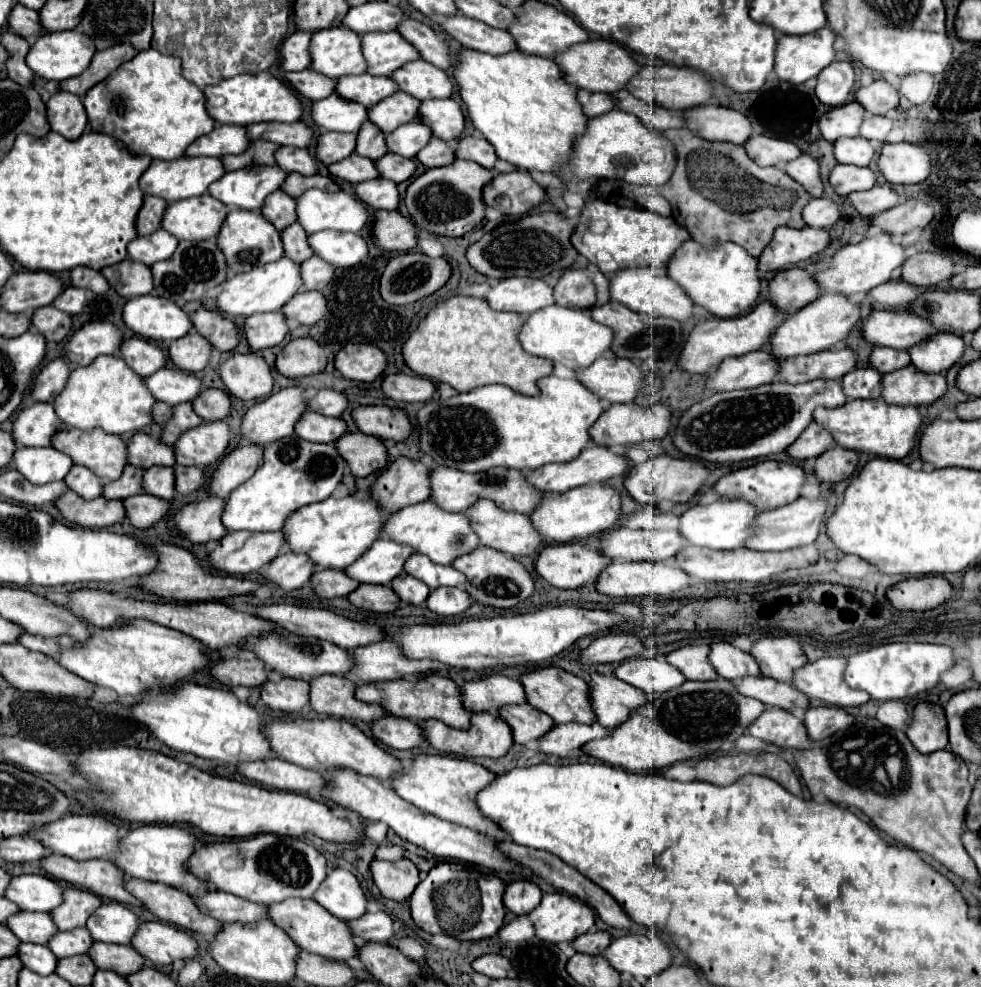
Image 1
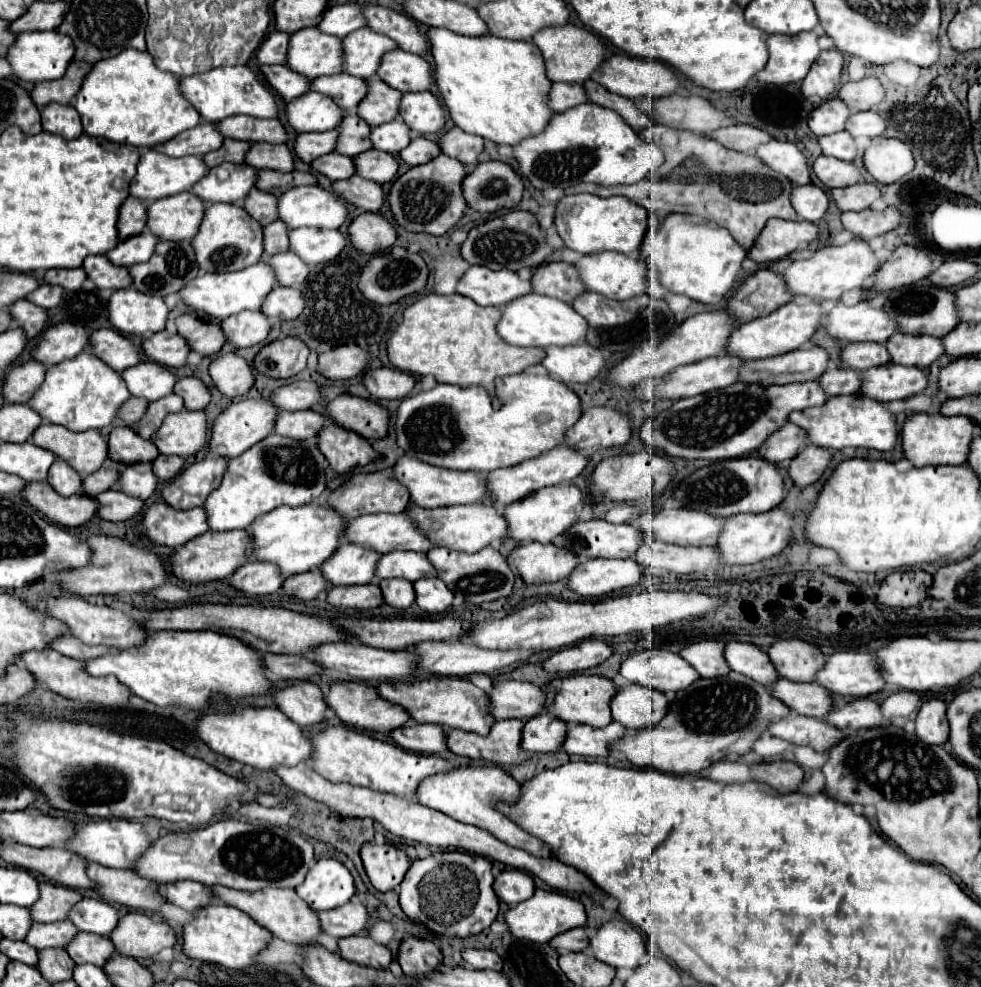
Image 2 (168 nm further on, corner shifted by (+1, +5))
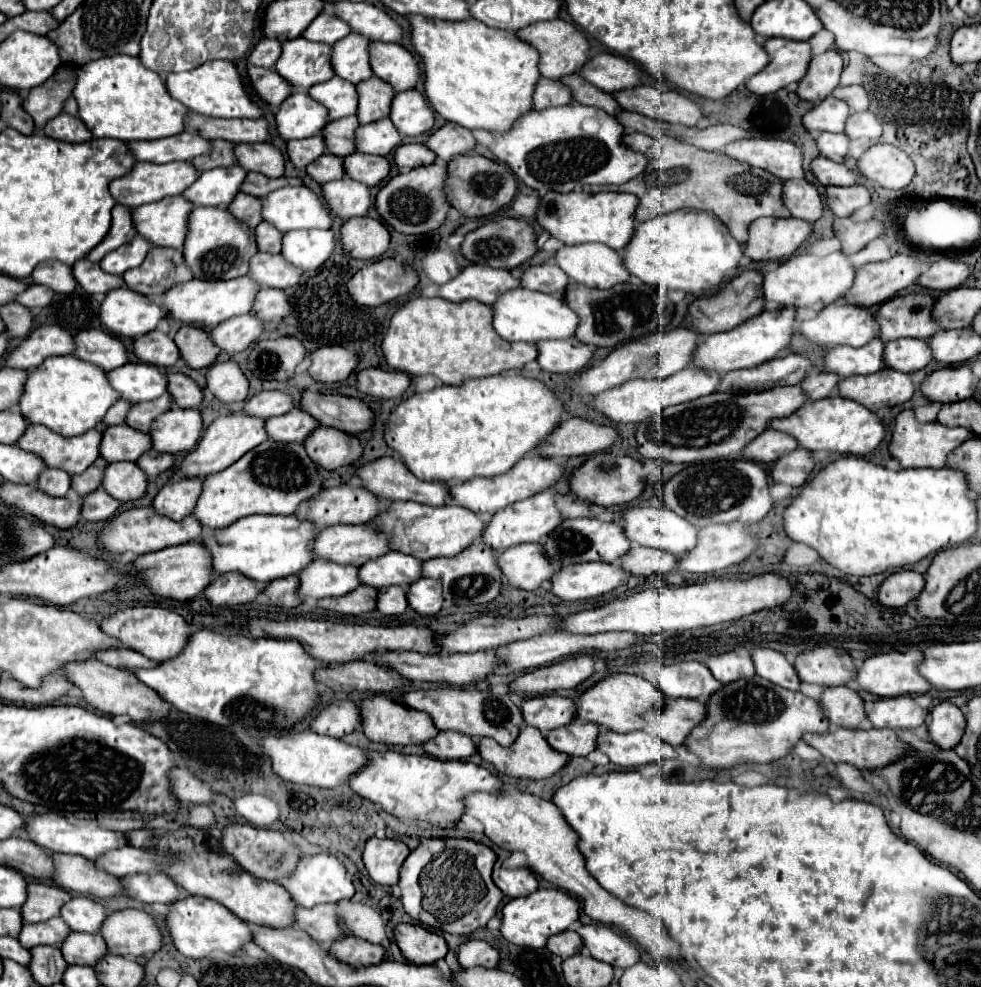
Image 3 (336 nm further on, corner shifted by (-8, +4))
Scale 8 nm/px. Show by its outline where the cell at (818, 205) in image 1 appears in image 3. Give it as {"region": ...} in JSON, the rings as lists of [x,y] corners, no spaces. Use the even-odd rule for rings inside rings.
{"region":[[[805,180],[783,182],[783,204],[793,218],[815,222],[823,212],[823,196],[819,190]]]}

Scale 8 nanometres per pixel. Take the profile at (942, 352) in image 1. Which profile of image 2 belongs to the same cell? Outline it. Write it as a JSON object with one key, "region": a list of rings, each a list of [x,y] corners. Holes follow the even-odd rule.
{"region":[[[896,333],[886,341],[886,349],[890,351],[894,363],[914,365],[920,369],[928,369],[936,359],[944,355],[942,339],[932,335]]]}

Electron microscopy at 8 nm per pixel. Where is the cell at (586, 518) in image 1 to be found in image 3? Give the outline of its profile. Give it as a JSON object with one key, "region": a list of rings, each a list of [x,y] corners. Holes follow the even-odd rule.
{"region":[[[551,490],[539,492],[527,500],[519,500],[517,504],[509,504],[507,508],[495,512],[487,522],[481,540],[493,550],[505,550],[509,546],[517,546],[523,542],[539,542],[545,540],[549,532],[553,532],[561,522],[561,514],[555,508],[555,494]]]}

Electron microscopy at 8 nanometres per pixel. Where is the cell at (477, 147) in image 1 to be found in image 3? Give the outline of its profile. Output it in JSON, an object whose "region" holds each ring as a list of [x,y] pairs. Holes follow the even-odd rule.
{"region":[[[447,122],[445,126],[429,134],[429,138],[425,140],[425,146],[435,152],[439,162],[449,162],[457,154],[473,152],[475,138],[467,128]]]}

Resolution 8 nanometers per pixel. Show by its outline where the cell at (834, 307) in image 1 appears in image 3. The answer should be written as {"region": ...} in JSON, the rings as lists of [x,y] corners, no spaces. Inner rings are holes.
{"region":[[[781,308],[781,310],[763,310],[755,320],[741,324],[741,328],[733,328],[727,332],[711,334],[703,338],[703,344],[695,348],[695,364],[697,368],[713,368],[715,372],[731,372],[741,368],[759,366],[771,358],[777,358],[781,352],[787,350],[789,340],[795,332],[795,308]]]}

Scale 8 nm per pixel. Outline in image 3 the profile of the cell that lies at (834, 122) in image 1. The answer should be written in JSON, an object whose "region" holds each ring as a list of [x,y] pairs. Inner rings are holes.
{"region":[[[829,96],[827,100],[823,100],[819,106],[815,106],[813,110],[809,110],[803,116],[803,126],[811,134],[817,134],[817,132],[843,132],[849,112],[851,110],[845,102]]]}

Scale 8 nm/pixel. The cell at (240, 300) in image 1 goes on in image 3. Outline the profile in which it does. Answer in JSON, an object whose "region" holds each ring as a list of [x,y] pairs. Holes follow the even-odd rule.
{"region":[[[241,276],[235,280],[217,280],[217,282],[189,280],[189,282],[171,286],[163,294],[163,308],[177,322],[199,326],[199,328],[207,330],[207,328],[213,328],[233,316],[249,314],[257,290],[259,290],[259,284],[255,284],[249,276]]]}

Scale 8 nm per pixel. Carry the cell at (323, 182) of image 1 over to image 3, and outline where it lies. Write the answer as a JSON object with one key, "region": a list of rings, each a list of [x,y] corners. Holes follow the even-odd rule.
{"region":[[[247,172],[245,180],[243,180],[241,192],[257,196],[257,198],[265,198],[269,192],[273,192],[277,188],[283,188],[283,186],[301,186],[301,184],[303,182],[299,178],[285,178],[285,176],[281,176],[281,178],[271,180],[267,176],[259,174],[259,172]]]}

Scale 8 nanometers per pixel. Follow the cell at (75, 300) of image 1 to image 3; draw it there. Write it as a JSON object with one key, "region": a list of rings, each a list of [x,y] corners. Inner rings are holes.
{"region":[[[29,284],[27,290],[23,290],[19,296],[15,296],[15,302],[27,306],[27,308],[35,308],[35,306],[49,306],[53,300],[53,292],[45,286],[39,284]]]}

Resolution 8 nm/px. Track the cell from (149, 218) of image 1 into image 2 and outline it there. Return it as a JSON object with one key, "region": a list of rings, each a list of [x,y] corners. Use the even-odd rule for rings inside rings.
{"region":[[[128,197],[120,207],[120,219],[118,219],[120,239],[138,235],[144,231],[144,227],[146,227],[146,203],[138,197]]]}

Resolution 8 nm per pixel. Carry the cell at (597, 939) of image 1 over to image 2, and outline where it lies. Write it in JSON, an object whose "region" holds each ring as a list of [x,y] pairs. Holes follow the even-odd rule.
{"region":[[[576,927],[572,931],[566,931],[550,939],[550,945],[558,951],[584,951],[590,945],[590,937],[584,927]]]}

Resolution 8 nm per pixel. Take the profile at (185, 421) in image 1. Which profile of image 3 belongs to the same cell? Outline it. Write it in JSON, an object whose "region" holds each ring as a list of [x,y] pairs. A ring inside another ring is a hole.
{"region":[[[165,392],[163,396],[159,396],[159,400],[149,400],[149,402],[139,402],[139,404],[133,404],[131,406],[131,412],[127,412],[127,420],[125,424],[139,430],[139,432],[149,432],[149,426],[151,422],[167,412],[171,408],[173,400],[171,396]]]}

